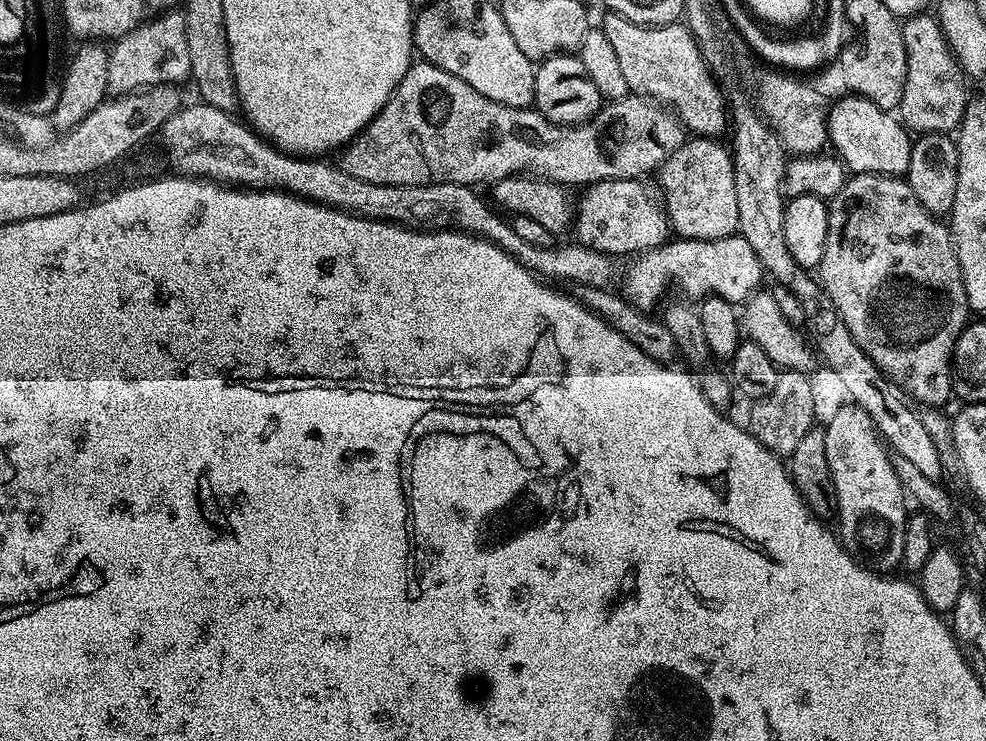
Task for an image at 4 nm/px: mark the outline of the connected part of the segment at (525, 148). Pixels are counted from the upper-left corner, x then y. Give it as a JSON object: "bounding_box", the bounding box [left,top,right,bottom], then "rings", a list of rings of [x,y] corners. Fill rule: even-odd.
{"bounding_box":[338,62,686,186],"rings":[[[416,62],[409,68],[407,74],[402,78],[402,82],[398,82],[398,86],[394,90],[392,97],[386,102],[386,106],[382,106],[382,110],[378,115],[349,144],[344,145],[339,153],[339,156],[341,156],[338,158],[338,165],[346,174],[354,174],[354,178],[362,178],[362,182],[374,182],[375,184],[385,184],[386,186],[422,186],[423,184],[481,186],[480,184],[486,183],[485,185],[487,185],[489,182],[495,182],[517,174],[531,174],[537,178],[554,180],[561,186],[569,186],[568,184],[587,186],[589,184],[597,184],[600,180],[634,180],[643,177],[643,172],[652,171],[653,173],[669,157],[675,154],[685,142],[686,129],[676,119],[675,115],[669,109],[642,96],[629,94],[620,100],[605,103],[596,115],[591,116],[584,123],[565,126],[550,122],[540,112],[537,112],[535,107],[515,108],[514,106],[506,106],[502,102],[494,102],[490,98],[478,94],[478,90],[474,90],[474,86],[462,82],[462,78],[442,70],[436,64]]]}

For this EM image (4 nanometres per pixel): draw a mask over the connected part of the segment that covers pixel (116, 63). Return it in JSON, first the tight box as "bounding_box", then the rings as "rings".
{"bounding_box":[106,10,190,94],"rings":[[[165,10],[144,21],[111,45],[106,82],[108,92],[123,94],[152,88],[156,84],[179,85],[190,76],[190,50],[186,46],[186,22],[180,10]]]}

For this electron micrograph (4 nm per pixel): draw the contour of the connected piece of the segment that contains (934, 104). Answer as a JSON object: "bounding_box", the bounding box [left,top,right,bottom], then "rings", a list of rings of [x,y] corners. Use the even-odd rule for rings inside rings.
{"bounding_box":[898,14,970,134],"rings":[[[932,14],[907,17],[902,24],[902,42],[906,46],[906,86],[898,109],[900,123],[912,134],[955,133],[970,99],[969,85],[939,19]]]}

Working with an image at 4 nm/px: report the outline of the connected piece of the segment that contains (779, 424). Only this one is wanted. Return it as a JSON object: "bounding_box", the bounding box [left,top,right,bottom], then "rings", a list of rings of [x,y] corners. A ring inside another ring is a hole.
{"bounding_box":[746,371,816,456],"rings":[[[781,371],[774,390],[751,405],[752,413],[746,421],[747,427],[753,438],[762,442],[762,446],[766,446],[766,450],[775,456],[791,456],[798,442],[802,442],[803,436],[814,426],[815,420],[812,419],[816,416],[816,396],[812,393],[812,384],[808,379],[802,372]]]}

